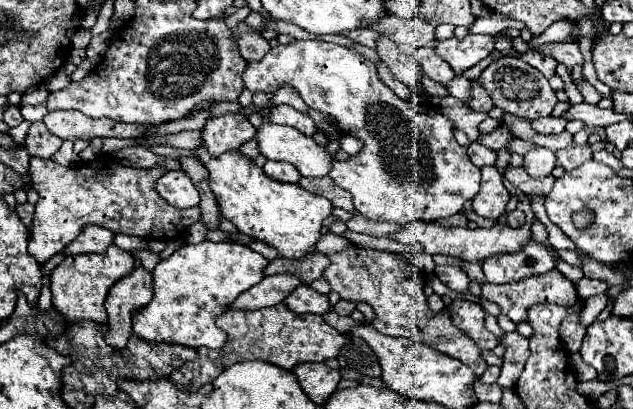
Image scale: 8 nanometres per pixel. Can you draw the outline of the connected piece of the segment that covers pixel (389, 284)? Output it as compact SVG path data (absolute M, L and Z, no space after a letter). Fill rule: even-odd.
M350 245L346 251L334 253L328 257L330 257L330 265L324 271L324 279L332 285L332 291L340 293L342 299L348 299L354 303L364 301L364 303L372 305L372 309L376 313L374 327L380 333L426 343L426 345L438 349L440 353L466 363L476 373L476 377L480 377L486 371L488 365L484 363L480 349L464 331L460 331L452 323L450 311L448 311L448 315L444 315L444 319L438 319L438 315L430 311L420 281L412 279L414 267L410 265L410 261L406 261L394 253L362 249L356 245ZM432 325L444 325L444 329L432 327Z

